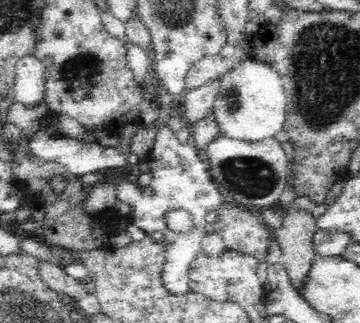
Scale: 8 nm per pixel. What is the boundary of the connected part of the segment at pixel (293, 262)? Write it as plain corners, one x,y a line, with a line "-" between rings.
293,200
283,215
283,225
272,230
281,246
289,280
297,291
315,255
313,235
318,230
317,219
311,210
297,208

